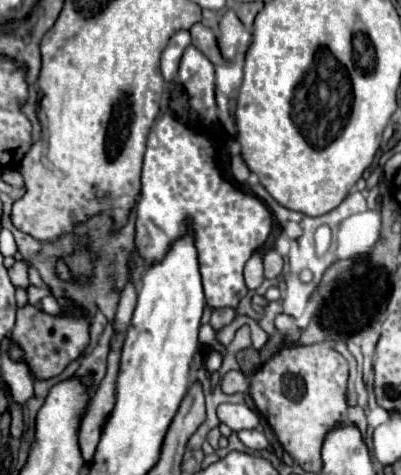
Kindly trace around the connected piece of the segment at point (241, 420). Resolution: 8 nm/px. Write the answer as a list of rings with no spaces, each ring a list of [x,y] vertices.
[[[220,404],[218,418],[220,418],[220,422],[228,424],[234,432],[240,432],[246,428],[256,428],[260,424],[258,416],[246,404]]]

